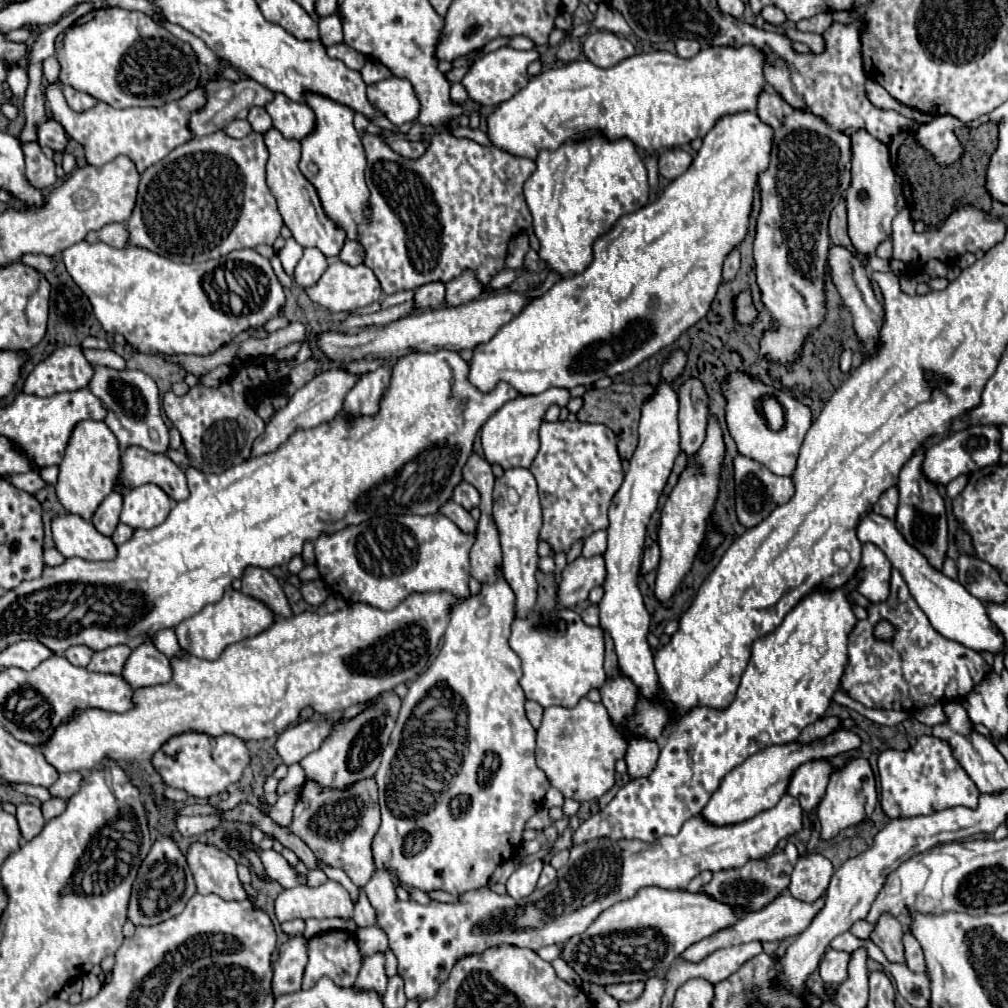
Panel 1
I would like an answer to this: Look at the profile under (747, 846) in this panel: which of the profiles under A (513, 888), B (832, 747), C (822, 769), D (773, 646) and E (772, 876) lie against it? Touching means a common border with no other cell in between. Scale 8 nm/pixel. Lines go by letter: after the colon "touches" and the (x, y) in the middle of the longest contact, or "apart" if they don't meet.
A: touches (522, 897)
B: touches (743, 820)
C: touches (798, 800)
D: touches (636, 839)
E: touches (744, 863)

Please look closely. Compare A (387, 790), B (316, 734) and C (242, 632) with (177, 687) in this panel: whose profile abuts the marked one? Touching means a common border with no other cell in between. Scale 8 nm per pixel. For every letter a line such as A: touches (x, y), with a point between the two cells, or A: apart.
A: touches (440, 643)
B: touches (287, 728)
C: touches (227, 646)

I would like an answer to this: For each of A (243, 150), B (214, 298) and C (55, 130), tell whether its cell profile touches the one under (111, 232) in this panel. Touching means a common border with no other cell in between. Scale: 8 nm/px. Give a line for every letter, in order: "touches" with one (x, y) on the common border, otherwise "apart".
A: touches (127, 234)
B: touches (106, 244)
C: apart

